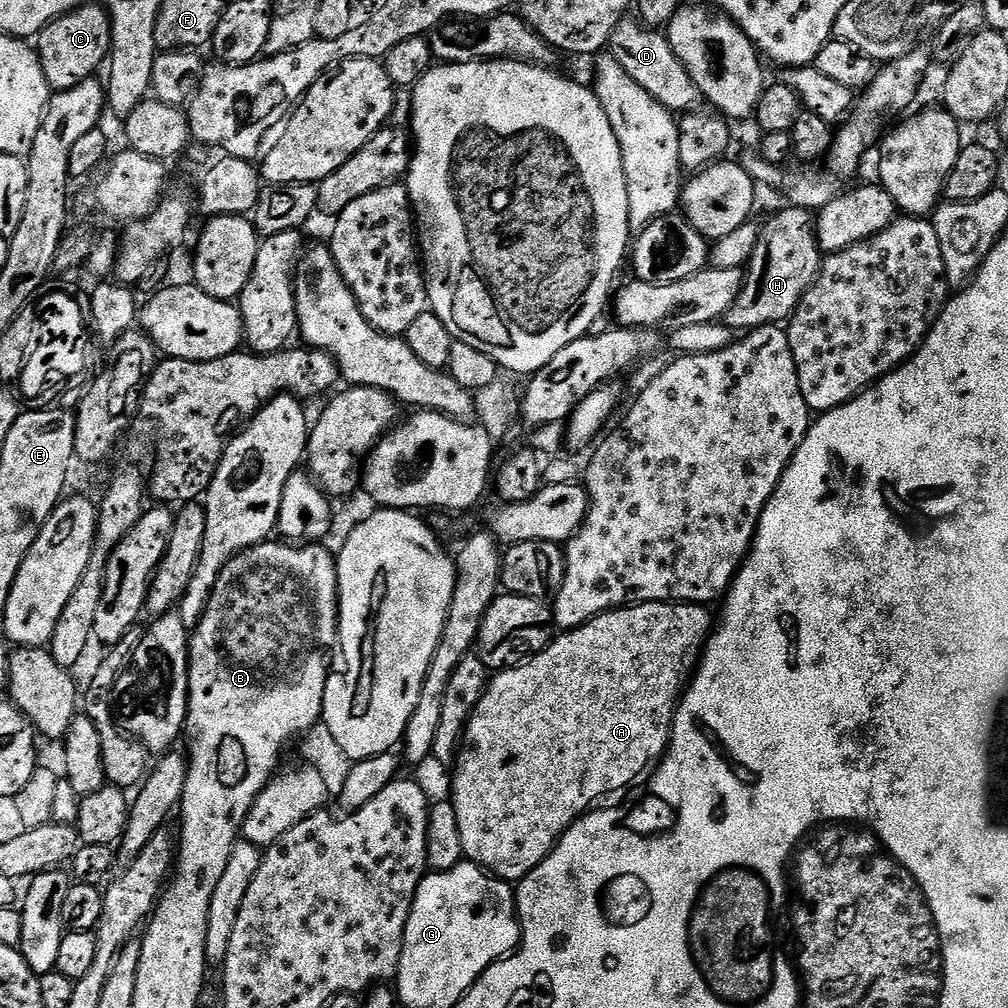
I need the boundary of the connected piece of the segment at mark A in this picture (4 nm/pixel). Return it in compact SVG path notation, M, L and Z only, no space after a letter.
M646 602L645 604L630 604L626 608L615 608L612 612L604 612L600 616L594 617L594 619L583 624L580 628L573 628L571 630L564 630L559 633L553 639L550 647L546 650L542 650L531 660L518 665L516 668L506 668L497 671L495 675L488 681L488 689L484 691L484 697L478 702L478 706L473 710L472 716L468 720L468 727L464 730L464 739L462 741L462 747L458 753L458 759L454 765L454 771L456 771L456 777L452 780L452 796L450 796L450 803L454 806L454 810L458 814L458 830L462 833L462 850L465 857L471 863L480 865L485 872L509 882L519 882L528 876L544 861L552 849L556 847L557 840L563 836L569 826L576 823L581 816L585 815L593 806L599 805L600 799L603 796L608 796L611 792L620 792L627 784L632 784L644 771L649 771L648 763L659 761L661 757L667 753L668 742L672 739L672 720L676 716L676 705L680 702L682 695L682 689L686 684L686 676L684 680L684 667L687 666L688 660L692 663L692 666L699 665L700 657L704 650L704 645L708 642L708 637L712 635L714 631L714 616L711 616L709 609L703 604L667 604L666 602Z

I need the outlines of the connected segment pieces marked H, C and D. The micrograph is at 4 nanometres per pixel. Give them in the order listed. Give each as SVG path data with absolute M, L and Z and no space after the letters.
M784 206L764 233L759 233L752 258L746 265L744 289L732 309L723 316L723 323L733 330L764 328L767 324L783 325L795 315L802 298L819 278L821 263L822 253L813 213L806 208Z
M86 2L81 8L64 13L59 20L51 20L40 31L38 55L49 89L56 92L70 90L83 80L93 79L96 71L105 67L112 46L112 21L113 17L108 16L106 9Z
M625 18L612 35L610 52L622 66L622 70L626 70L626 74L630 74L630 78L634 78L634 82L638 82L638 86L642 86L642 90L650 94L650 98L666 106L669 112L687 114L701 107L702 97L698 86L690 78L686 66L682 66L682 62L674 54L663 31L649 30L639 19Z

